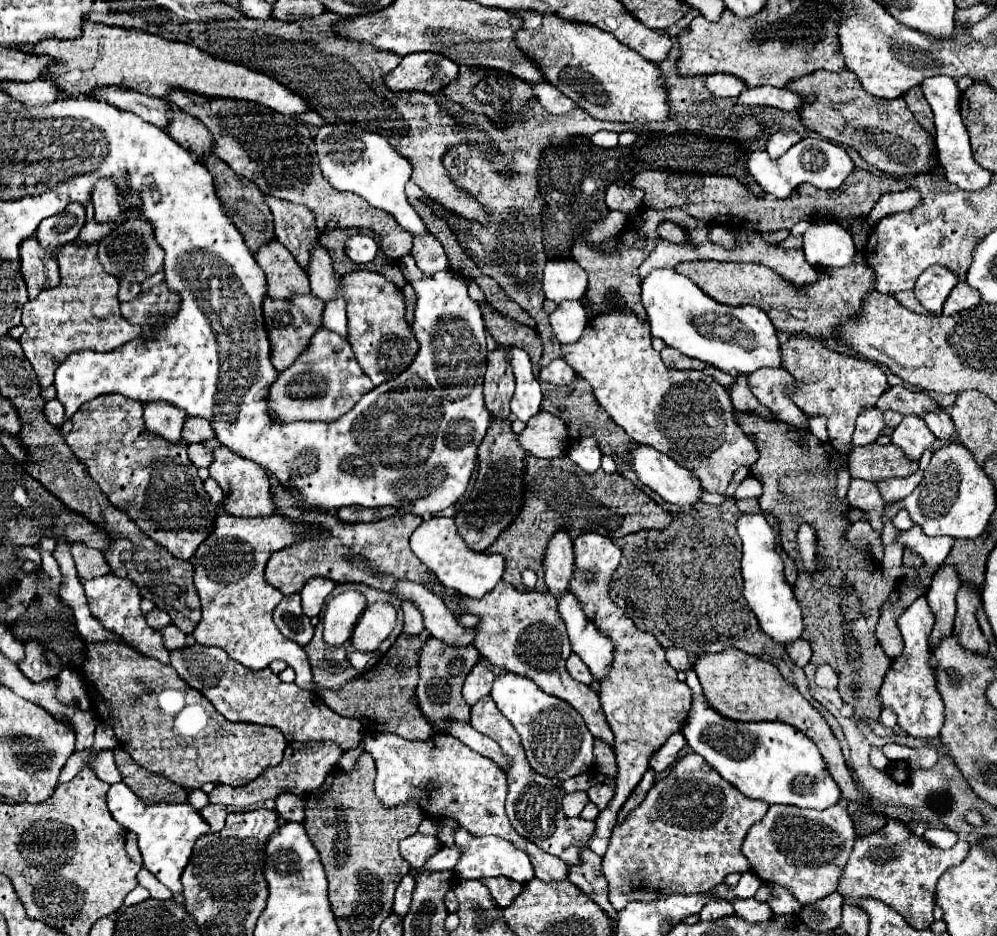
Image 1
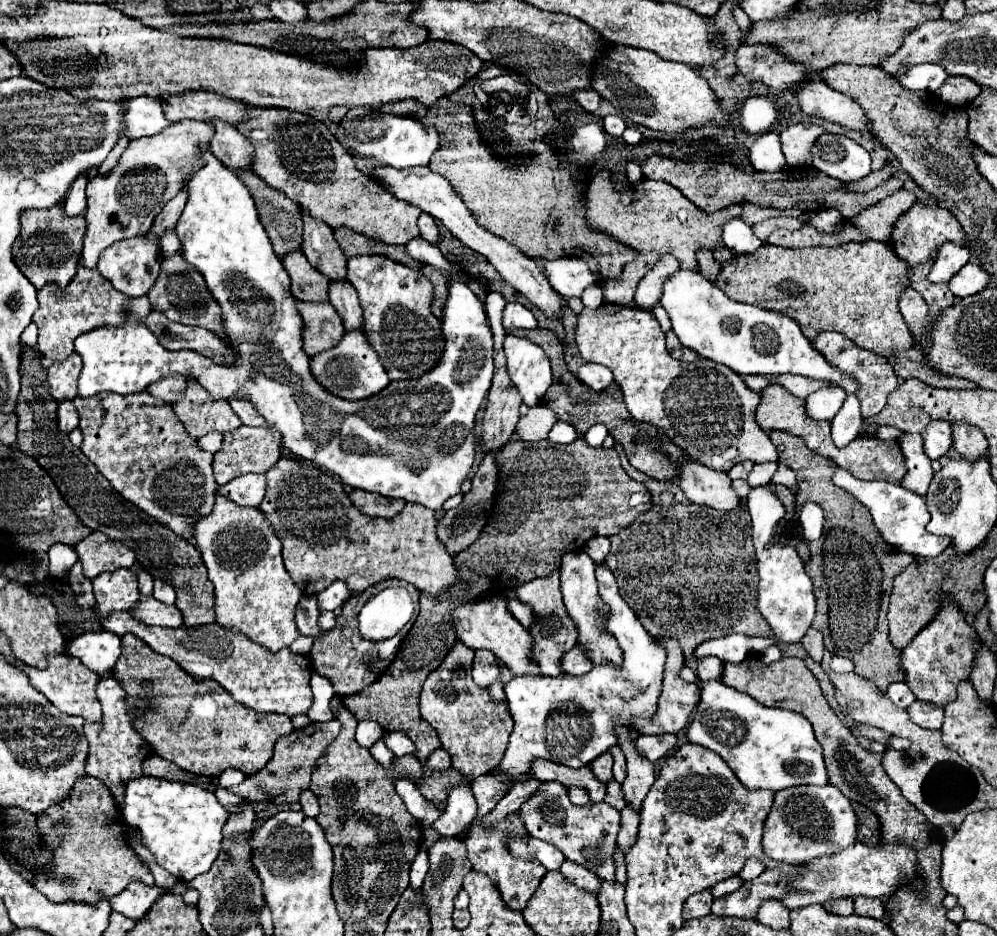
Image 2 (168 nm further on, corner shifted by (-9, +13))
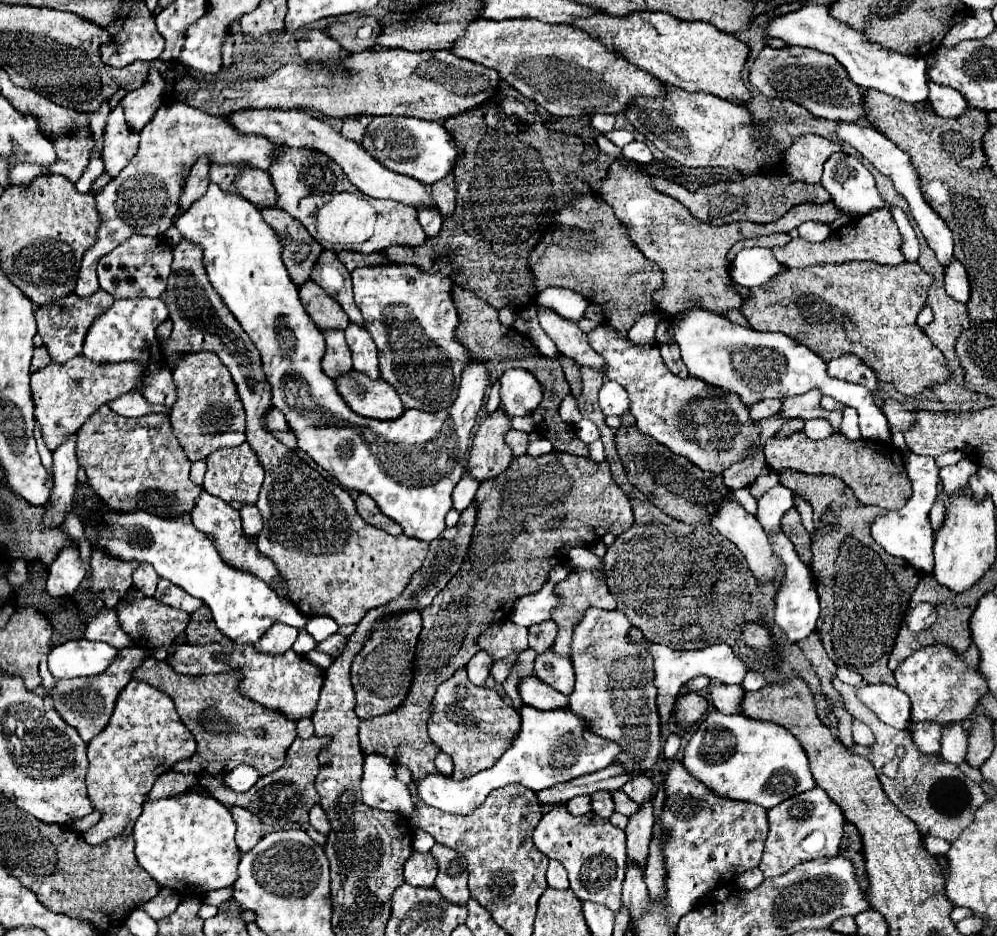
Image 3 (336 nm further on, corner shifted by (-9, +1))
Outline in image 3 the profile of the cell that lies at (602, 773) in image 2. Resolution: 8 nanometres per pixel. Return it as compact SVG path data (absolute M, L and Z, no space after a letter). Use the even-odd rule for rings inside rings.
M616 790L616 792L612 792L612 798L614 798L614 802L616 802L616 812L620 812L620 814L624 814L624 816L632 816L632 814L636 814L636 810L640 810L640 804L636 804L636 802L632 802L622 790Z

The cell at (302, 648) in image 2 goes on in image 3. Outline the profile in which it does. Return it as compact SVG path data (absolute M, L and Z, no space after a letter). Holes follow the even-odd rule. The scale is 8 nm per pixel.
M334 634L332 638L328 638L328 640L320 642L320 644L316 646L316 650L324 650L326 654L338 656L338 654L344 650L344 646L346 646L346 638L344 638L344 636L340 636L340 634Z

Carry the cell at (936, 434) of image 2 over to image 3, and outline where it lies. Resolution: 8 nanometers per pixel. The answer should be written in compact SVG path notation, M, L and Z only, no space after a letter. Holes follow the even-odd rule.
M968 458L960 460L954 466L940 468L940 480L942 480L944 496L950 498L950 496L954 496L958 492L964 492L968 488L968 478L972 474L976 474L976 470L978 470L978 466Z

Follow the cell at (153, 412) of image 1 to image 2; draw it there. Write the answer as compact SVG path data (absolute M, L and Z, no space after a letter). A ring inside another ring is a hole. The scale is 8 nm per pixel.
M172 376L172 378L162 378L160 382L154 382L152 386L146 388L146 392L150 392L152 396L164 400L166 404L174 404L184 396L186 386L188 384L186 384L184 376Z

